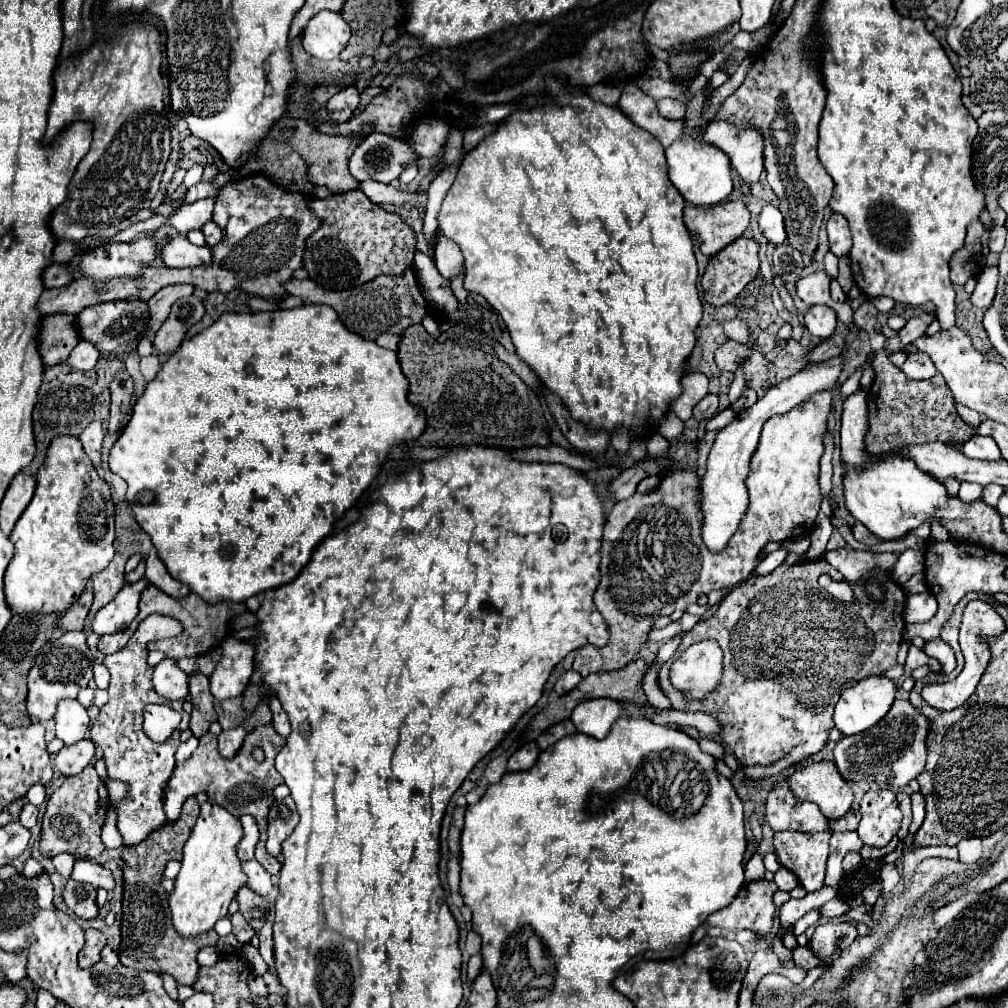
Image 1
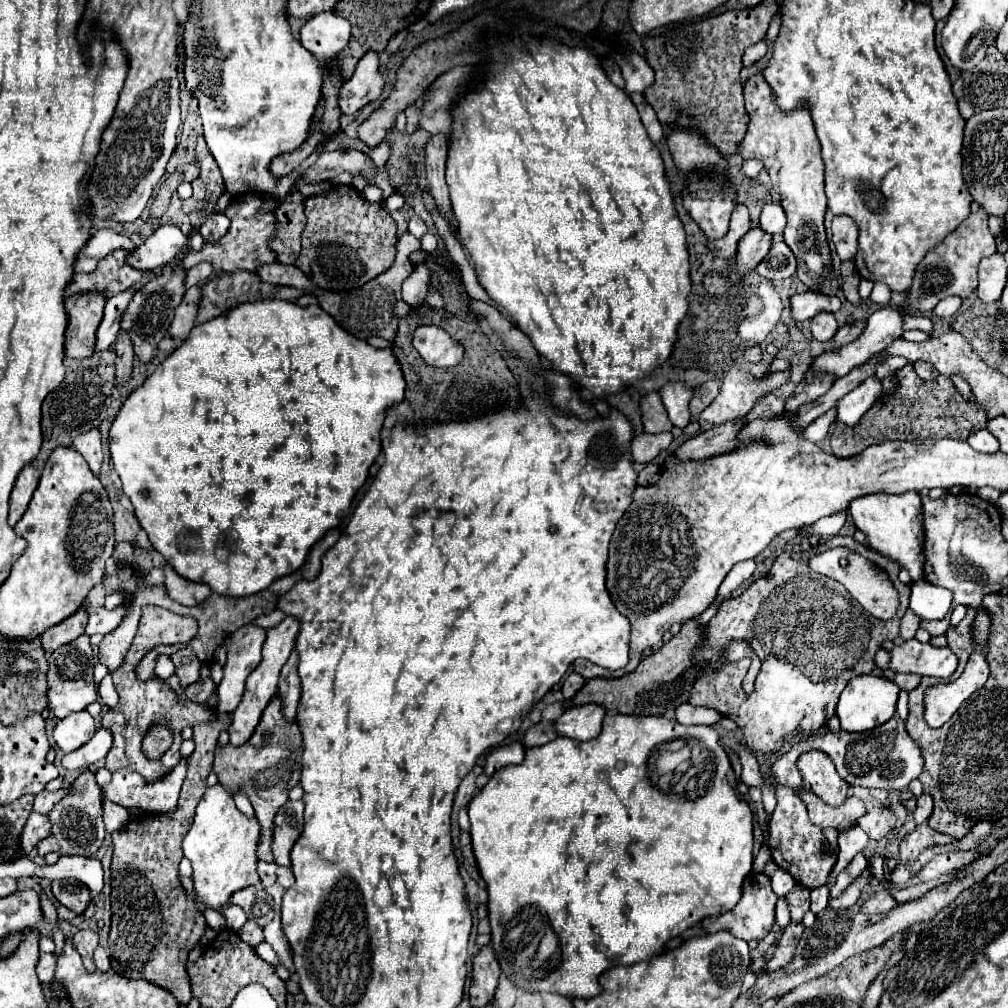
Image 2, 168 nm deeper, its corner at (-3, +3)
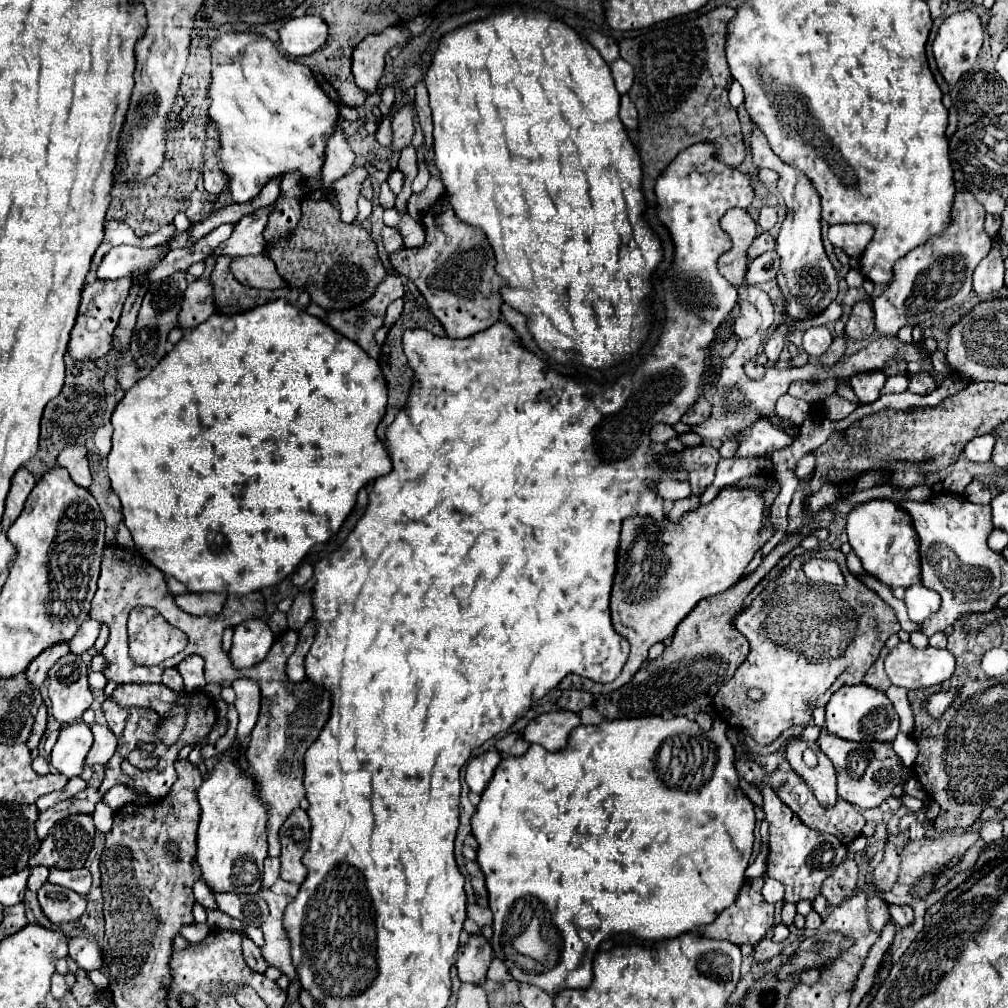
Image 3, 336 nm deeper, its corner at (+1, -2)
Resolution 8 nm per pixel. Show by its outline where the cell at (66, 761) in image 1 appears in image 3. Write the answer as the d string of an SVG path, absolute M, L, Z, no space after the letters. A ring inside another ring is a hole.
M96 723L91 726L91 731L93 733L93 745L87 753L85 765L97 765L97 763L105 765L115 753L115 745L117 745L115 735L109 727Z

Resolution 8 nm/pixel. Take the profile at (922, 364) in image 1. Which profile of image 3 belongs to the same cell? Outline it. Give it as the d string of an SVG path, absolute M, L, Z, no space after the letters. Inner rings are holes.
M925 371L913 373L913 375L909 377L909 391L911 391L911 393L927 395L927 393L931 393L935 387L937 387L937 385L935 385L933 377L929 377L929 373L925 373Z

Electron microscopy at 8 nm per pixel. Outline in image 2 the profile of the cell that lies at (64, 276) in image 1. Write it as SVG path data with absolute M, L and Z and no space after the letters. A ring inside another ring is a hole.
M101 228L93 234L89 244L79 252L75 270L77 272L93 272L97 262L101 258L105 258L107 254L111 254L115 250L131 250L131 248L133 248L131 238L115 232L113 228Z

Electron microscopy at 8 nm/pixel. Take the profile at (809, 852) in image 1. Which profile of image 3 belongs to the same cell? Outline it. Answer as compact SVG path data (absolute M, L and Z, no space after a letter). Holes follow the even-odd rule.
M761 785L761 795L765 799L763 811L769 821L769 857L767 857L767 877L773 877L785 887L785 901L797 903L801 899L813 901L821 893L823 881L835 871L835 867L845 859L847 847L829 833L819 833L807 829L797 815L777 799L773 787Z

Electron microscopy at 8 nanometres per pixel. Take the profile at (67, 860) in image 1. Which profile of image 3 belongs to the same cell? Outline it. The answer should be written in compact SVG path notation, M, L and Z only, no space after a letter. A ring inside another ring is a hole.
M37 866L31 869L30 876L27 880L27 888L37 892L47 881L49 869L44 866Z

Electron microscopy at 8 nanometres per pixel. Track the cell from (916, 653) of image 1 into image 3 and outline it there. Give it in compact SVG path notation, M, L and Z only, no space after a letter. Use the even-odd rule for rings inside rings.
M899 643L891 653L885 657L885 673L889 675L891 683L905 689L921 689L931 687L947 681L953 675L955 669L955 657L947 649L915 649L911 643Z

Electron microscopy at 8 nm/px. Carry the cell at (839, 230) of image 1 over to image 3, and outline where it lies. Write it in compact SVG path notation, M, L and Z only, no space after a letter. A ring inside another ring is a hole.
M831 225L829 227L829 241L845 251L849 257L857 257L863 253L865 245L873 237L871 225Z

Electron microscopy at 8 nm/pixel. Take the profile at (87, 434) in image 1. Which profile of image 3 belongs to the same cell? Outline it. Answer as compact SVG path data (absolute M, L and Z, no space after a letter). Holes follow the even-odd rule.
M69 445L69 447L65 447L59 453L59 457L57 457L57 465L65 467L71 473L71 479L77 485L81 485L81 487L89 487L91 485L87 447L83 447L83 445Z

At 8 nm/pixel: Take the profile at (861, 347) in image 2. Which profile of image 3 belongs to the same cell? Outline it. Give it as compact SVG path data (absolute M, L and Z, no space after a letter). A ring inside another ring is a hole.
M959 191L953 203L953 223L939 237L909 251L895 263L895 277L881 297L873 301L875 331L881 337L895 337L905 325L925 323L945 315L947 309L959 305L971 293L971 275L981 259L993 247L991 237L983 229L985 209L969 191Z

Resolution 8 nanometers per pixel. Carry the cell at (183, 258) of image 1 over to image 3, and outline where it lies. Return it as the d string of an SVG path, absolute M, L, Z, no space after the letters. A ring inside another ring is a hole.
M119 245L113 247L97 267L97 277L99 279L119 279L135 273L145 273L151 267L157 265L165 257L169 247L149 247L149 249L139 249L139 247L129 247L129 245Z

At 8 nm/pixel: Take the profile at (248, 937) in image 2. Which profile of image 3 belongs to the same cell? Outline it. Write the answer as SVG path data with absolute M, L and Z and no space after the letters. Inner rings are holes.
M243 935L243 955L245 955L245 961L251 969L255 969L259 973L263 973L267 969L267 961L263 959L261 949L247 935Z

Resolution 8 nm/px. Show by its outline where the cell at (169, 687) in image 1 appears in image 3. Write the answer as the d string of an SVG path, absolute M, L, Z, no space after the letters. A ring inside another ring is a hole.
M189 655L185 657L179 665L177 671L183 677L185 683L185 691L195 693L199 689L205 687L205 677L203 677L203 659L199 655Z

